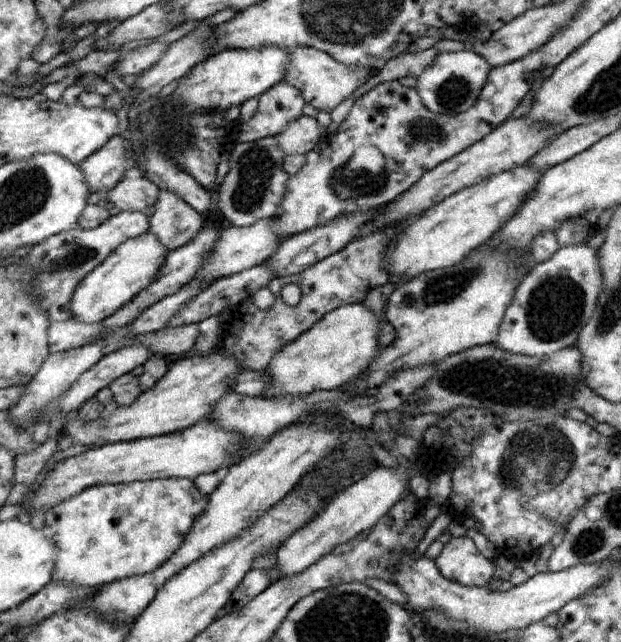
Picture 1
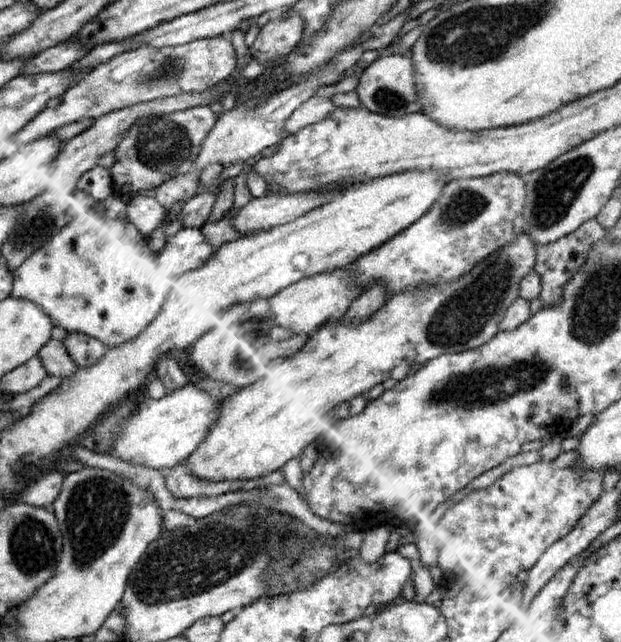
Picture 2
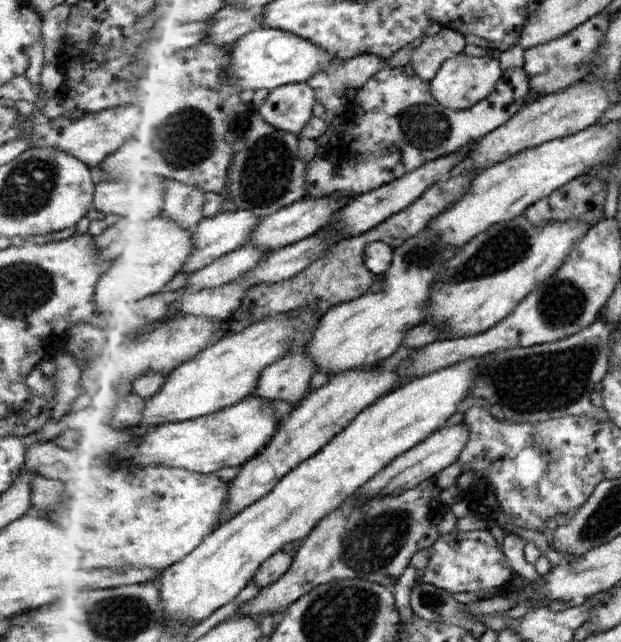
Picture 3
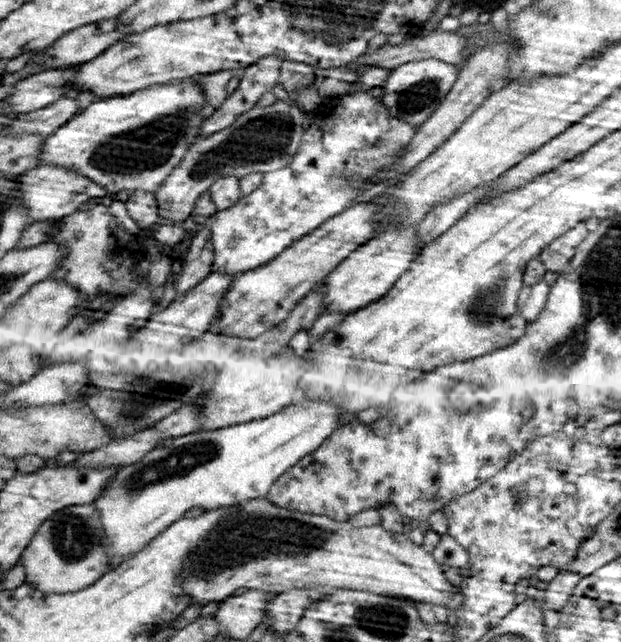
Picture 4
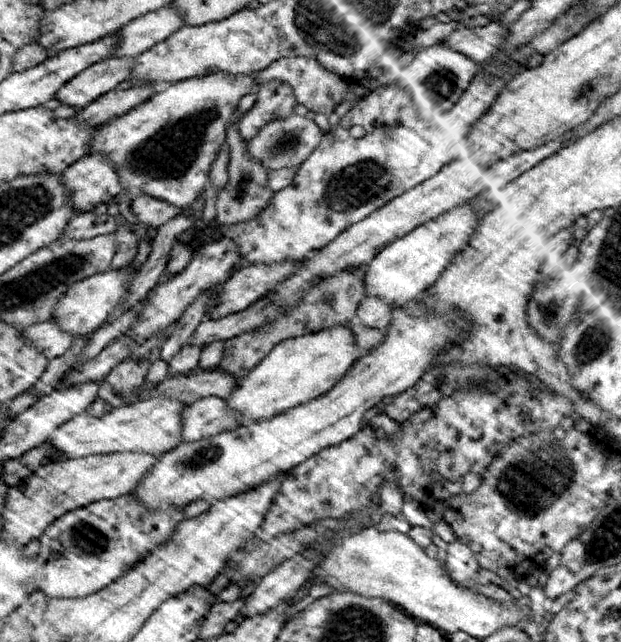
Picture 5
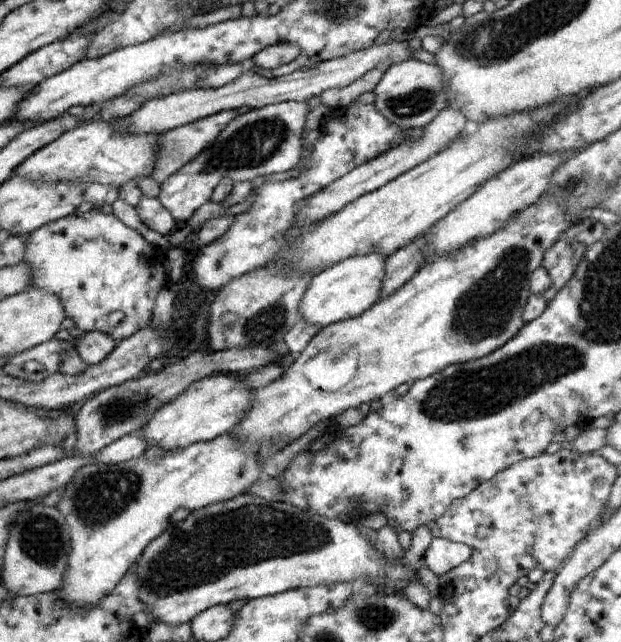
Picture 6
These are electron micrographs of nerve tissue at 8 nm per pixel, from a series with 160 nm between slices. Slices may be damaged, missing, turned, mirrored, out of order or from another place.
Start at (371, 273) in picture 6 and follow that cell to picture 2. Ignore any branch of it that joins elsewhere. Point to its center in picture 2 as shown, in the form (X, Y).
(316, 301)

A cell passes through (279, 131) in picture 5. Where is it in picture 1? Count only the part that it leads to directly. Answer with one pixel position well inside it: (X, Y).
(303, 136)

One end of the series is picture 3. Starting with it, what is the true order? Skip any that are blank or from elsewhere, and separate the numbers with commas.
3, 1, 5, 4, 6, 2

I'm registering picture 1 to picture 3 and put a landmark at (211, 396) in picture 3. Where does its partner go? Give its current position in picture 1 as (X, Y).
(210, 402)

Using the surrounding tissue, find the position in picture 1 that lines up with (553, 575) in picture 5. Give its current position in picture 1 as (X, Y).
(548, 569)

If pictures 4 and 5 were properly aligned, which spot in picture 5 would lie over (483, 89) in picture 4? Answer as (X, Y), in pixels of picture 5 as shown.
(485, 83)

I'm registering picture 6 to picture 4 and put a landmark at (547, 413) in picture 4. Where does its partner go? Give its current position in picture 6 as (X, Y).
(540, 414)

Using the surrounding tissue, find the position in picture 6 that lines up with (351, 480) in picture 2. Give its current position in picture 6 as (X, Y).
(344, 475)

